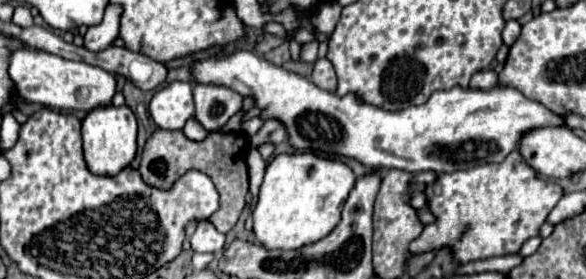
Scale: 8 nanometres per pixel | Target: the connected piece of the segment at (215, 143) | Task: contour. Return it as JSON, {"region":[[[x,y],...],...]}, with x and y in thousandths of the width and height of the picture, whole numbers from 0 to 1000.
{"region":[[[268,462],[247,513],[244,556],[241,556],[241,599],[237,620],[244,649],[258,670],[288,677],[302,634],[309,634],[323,606],[336,606],[343,620],[353,620],[360,649],[367,656],[374,699],[377,699],[377,742],[374,763],[360,778],[360,799],[377,828],[387,835],[404,799],[415,742],[418,742],[418,699],[425,685],[425,627],[422,627],[422,498],[411,477],[360,477],[350,505],[326,505],[309,470],[282,470]]]}

